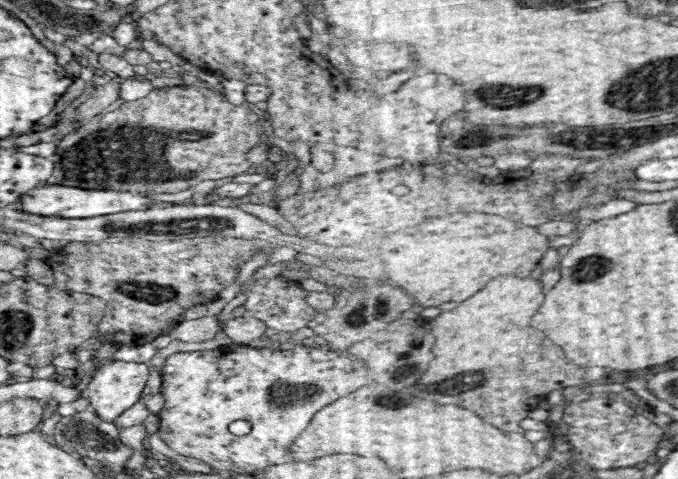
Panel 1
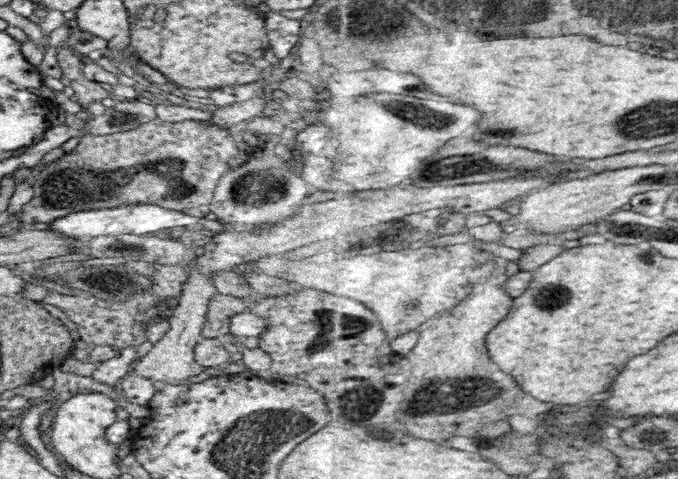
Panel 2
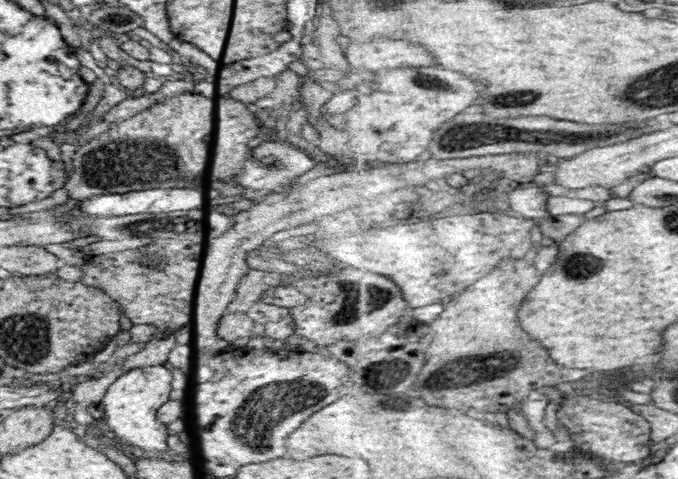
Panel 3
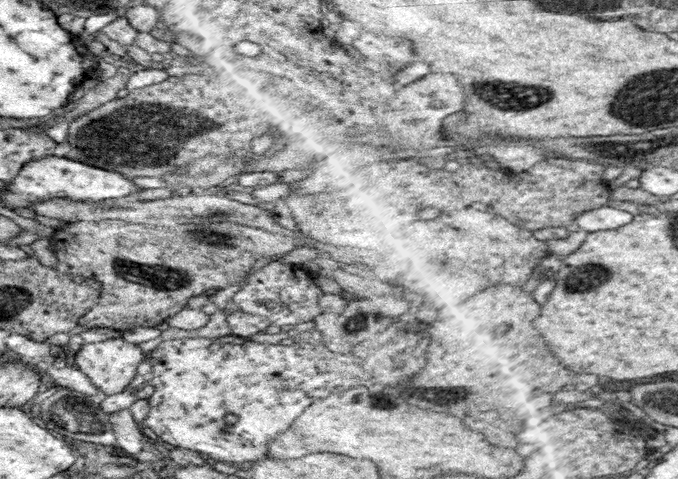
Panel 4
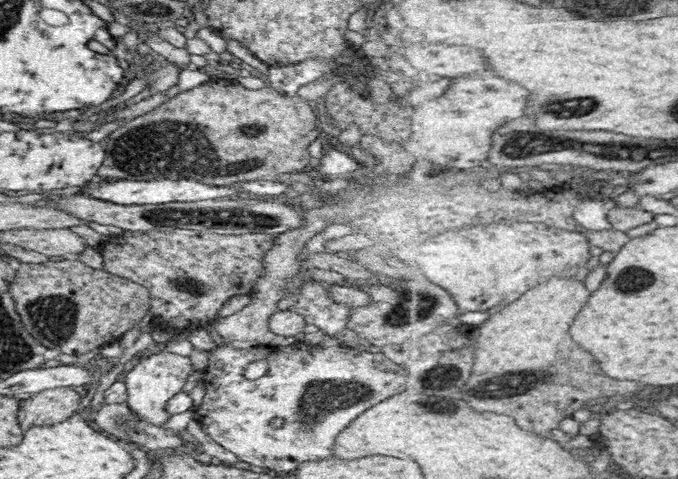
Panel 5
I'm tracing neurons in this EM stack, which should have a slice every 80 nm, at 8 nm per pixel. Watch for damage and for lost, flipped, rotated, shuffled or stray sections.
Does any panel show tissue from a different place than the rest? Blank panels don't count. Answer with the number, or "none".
none

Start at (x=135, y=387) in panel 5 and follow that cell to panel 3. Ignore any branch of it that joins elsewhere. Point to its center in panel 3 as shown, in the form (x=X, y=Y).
(x=129, y=406)

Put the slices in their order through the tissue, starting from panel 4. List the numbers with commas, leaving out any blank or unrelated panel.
4, 1, 5, 3, 2

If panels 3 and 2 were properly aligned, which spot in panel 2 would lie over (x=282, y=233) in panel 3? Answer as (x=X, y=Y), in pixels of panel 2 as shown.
(x=259, y=259)

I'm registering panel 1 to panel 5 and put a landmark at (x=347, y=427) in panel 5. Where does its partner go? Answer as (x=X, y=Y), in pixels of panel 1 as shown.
(x=310, y=428)

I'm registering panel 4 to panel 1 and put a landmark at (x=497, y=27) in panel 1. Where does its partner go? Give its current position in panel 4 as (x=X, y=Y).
(x=510, y=29)

